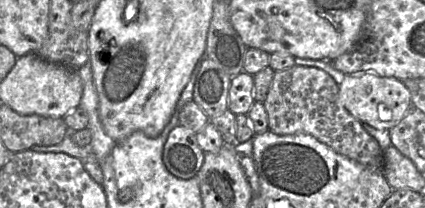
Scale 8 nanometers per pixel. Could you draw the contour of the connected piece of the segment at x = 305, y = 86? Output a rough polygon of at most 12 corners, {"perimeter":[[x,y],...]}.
{"perimeter":[[275,71],[268,128],[307,133],[372,170],[384,151],[326,72]]}

